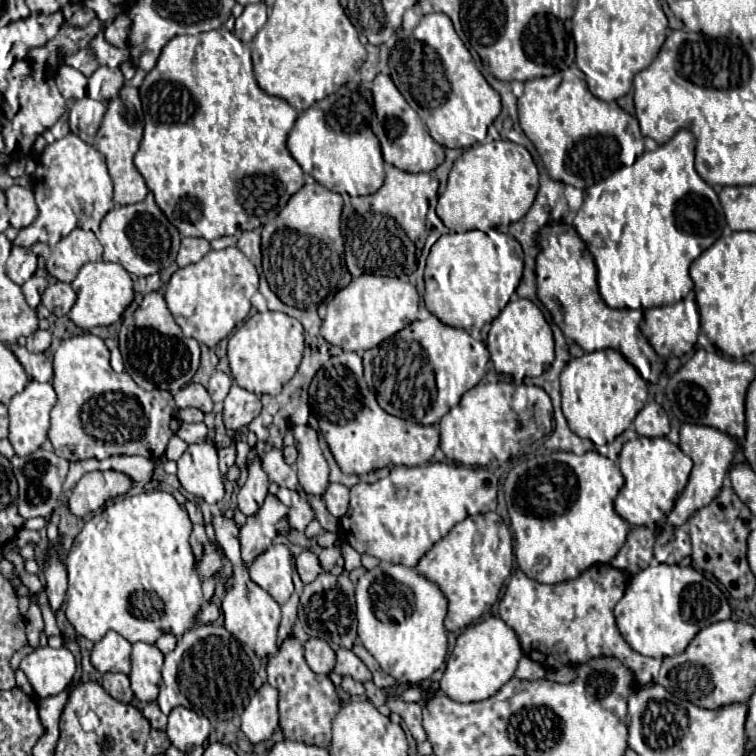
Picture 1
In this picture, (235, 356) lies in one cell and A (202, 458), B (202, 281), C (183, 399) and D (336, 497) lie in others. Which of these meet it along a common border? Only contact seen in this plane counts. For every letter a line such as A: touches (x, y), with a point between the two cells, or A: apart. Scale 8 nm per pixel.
A: apart
B: touches (239, 324)
C: apart
D: apart

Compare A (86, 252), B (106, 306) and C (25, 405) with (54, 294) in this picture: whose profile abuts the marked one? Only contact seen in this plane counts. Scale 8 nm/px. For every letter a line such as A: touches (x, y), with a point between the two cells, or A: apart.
A: touches (62, 281)
B: touches (75, 300)
C: apart

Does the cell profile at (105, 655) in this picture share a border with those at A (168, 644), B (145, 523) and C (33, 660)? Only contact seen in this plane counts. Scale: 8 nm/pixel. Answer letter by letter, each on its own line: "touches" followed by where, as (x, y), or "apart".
A: apart
B: touches (117, 633)
C: apart

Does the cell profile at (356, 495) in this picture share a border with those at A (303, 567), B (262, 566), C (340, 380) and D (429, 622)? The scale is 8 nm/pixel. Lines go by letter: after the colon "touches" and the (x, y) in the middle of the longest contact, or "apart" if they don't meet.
A: apart
B: apart
C: touches (412, 466)
D: touches (398, 563)

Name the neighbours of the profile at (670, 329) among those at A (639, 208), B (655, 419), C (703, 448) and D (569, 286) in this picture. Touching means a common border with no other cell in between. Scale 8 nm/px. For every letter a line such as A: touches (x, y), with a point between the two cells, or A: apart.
A: touches (661, 305)
B: apart
C: apart
D: touches (647, 339)

